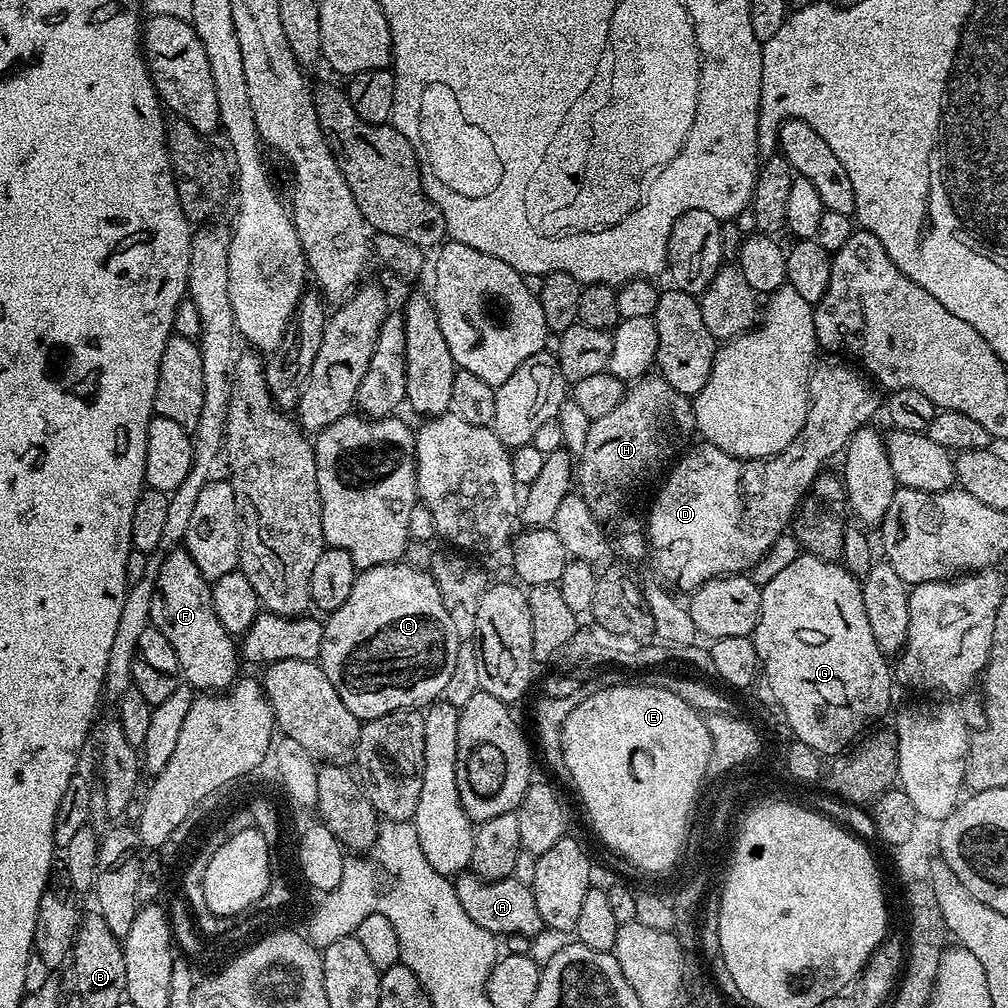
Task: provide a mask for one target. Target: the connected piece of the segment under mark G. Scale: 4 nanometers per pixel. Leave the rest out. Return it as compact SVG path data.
M802 554L760 589L762 610L754 639L762 676L768 680L778 708L784 711L785 722L792 727L791 735L824 758L841 755L892 700L894 672L889 657L874 642L860 586L861 581L851 576L843 563Z

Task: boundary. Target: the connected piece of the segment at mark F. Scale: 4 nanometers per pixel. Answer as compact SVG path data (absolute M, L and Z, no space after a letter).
M183 546L175 548L161 559L150 624L162 630L170 646L174 646L180 676L187 687L204 694L219 694L232 687L238 676L237 641L222 626L222 622L218 622L218 614L214 614L212 585L202 570L194 566L194 558L190 558L188 549Z

